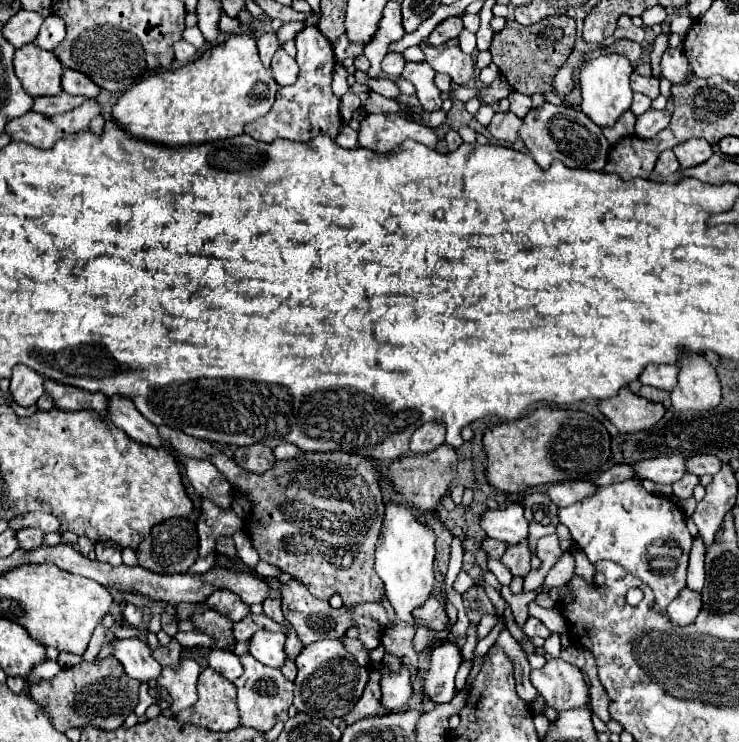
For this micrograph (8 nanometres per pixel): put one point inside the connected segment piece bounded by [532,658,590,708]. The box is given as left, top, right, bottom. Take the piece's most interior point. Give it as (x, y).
(563, 676)

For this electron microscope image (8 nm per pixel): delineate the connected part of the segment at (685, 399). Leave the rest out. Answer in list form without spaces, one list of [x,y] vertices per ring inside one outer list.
[[[684,356],[680,360],[678,384],[672,390],[672,406],[680,412],[704,412],[722,400],[722,386],[716,370],[704,356]]]

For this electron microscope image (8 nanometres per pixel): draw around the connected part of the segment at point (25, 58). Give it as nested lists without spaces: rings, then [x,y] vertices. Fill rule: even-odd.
[[[26,44],[14,54],[16,76],[22,82],[22,88],[34,96],[58,96],[62,94],[60,76],[64,66],[56,60],[54,52],[42,50],[36,44]]]

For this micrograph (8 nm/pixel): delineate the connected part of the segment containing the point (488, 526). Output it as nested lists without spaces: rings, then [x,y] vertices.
[[[508,504],[504,510],[486,510],[480,522],[490,538],[508,546],[520,544],[528,538],[528,522],[522,504]]]

